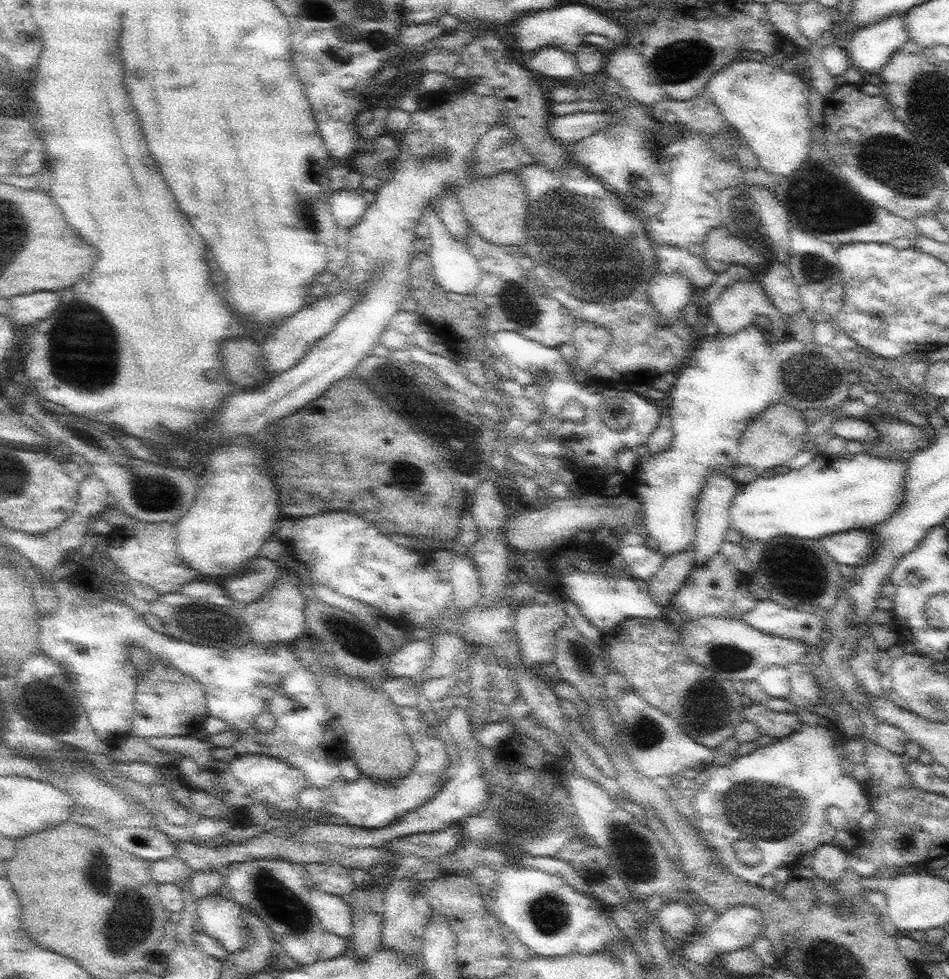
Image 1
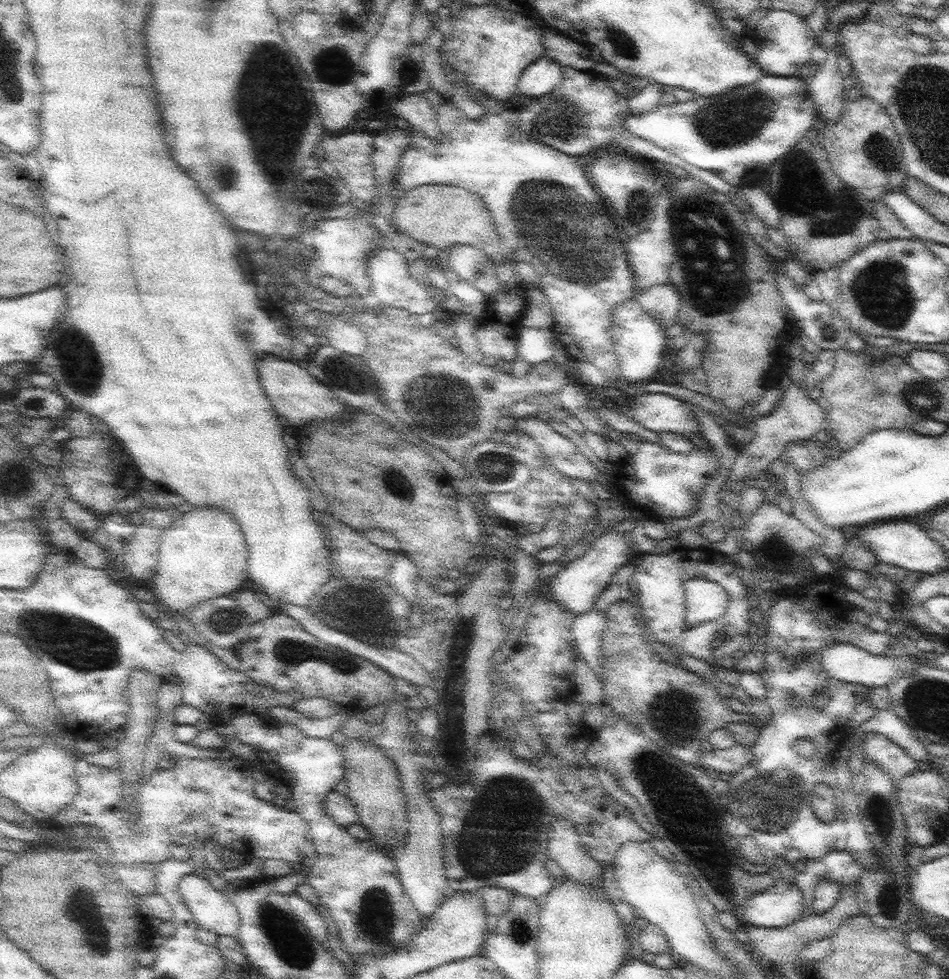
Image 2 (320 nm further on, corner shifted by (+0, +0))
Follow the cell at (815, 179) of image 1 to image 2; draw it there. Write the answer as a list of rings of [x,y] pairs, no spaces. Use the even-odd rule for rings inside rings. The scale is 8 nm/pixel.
[[[813,126],[796,148],[784,156],[784,160],[781,157],[770,168],[771,200],[781,212],[781,229],[792,254],[785,268],[797,286],[814,302],[823,301],[815,274],[834,268],[864,250],[878,240],[881,230],[872,202],[856,193],[834,173],[817,132]]]

